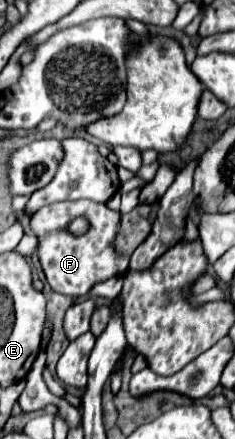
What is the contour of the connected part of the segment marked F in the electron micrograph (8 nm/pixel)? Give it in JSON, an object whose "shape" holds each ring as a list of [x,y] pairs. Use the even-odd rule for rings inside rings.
{"shape":[[[65,201],[55,205],[41,207],[30,218],[30,227],[33,233],[39,237],[39,261],[43,267],[43,273],[47,277],[47,283],[57,293],[69,295],[69,297],[83,297],[87,295],[95,285],[123,275],[129,269],[131,255],[121,255],[115,249],[115,239],[121,229],[121,215],[119,211],[109,209],[103,203],[93,201]],[[84,215],[89,217],[89,231],[81,237],[73,237],[71,233],[65,233],[65,227],[75,217]]]}

